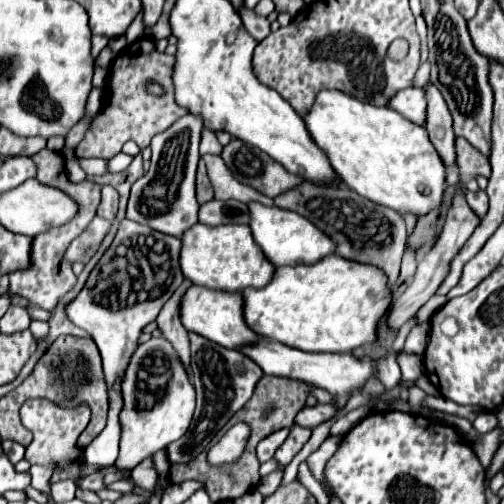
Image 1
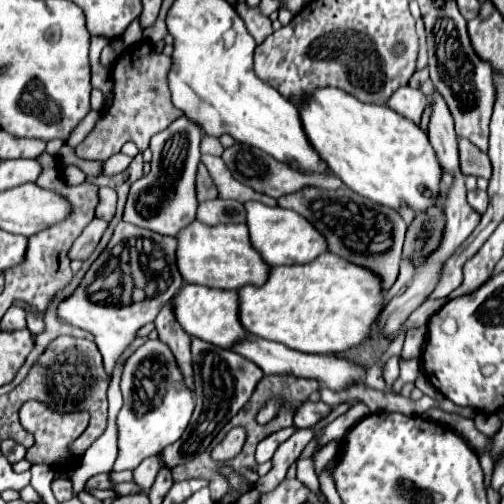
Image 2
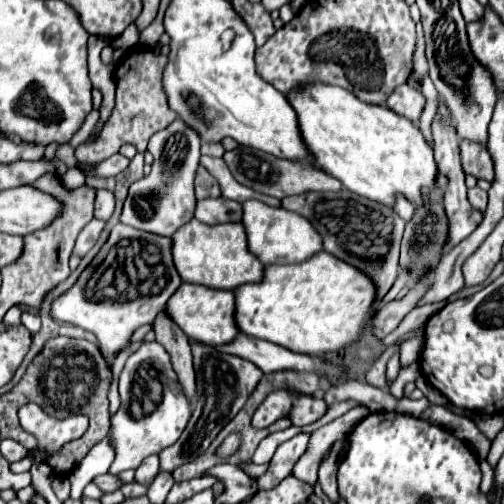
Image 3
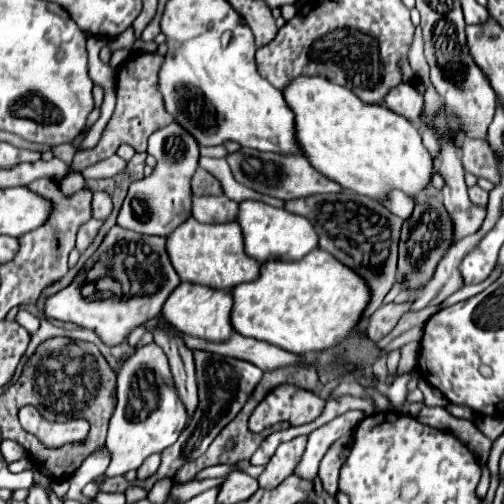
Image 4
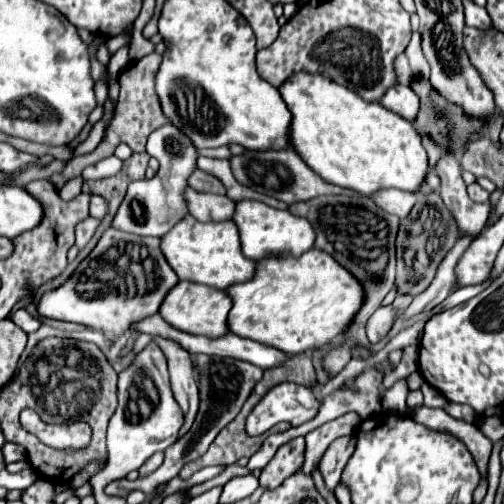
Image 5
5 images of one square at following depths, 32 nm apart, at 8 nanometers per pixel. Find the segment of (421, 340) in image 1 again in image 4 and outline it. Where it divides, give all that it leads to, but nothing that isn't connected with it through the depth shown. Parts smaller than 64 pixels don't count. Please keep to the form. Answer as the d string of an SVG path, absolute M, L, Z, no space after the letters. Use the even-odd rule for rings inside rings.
M408 342L400 348L402 356L400 356L400 366L398 366L398 374L408 372L416 366L418 362L418 352L420 352L420 342Z

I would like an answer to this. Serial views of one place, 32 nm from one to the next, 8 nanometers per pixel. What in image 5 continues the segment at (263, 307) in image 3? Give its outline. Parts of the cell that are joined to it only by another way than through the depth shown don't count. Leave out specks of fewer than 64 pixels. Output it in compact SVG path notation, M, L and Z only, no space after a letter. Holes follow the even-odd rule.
M312 248L298 258L268 258L260 260L256 266L256 276L244 284L228 288L228 294L234 302L230 310L230 332L250 338L262 344L270 344L288 354L302 354L330 346L336 338L344 336L348 326L354 322L354 316L364 306L364 288L356 276L352 276L342 264L338 264L328 252Z

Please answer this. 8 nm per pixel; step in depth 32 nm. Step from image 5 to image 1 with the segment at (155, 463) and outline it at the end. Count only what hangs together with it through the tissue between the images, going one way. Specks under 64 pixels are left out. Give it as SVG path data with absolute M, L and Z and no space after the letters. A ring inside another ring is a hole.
M146 458L142 460L134 470L132 470L132 480L136 480L138 486L146 490L156 490L158 488L158 474L152 468L152 460Z

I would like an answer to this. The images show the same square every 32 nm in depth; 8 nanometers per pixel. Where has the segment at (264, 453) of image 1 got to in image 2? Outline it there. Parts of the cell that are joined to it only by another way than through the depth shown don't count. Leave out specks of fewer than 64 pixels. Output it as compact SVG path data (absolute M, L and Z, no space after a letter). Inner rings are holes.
M292 426L292 428L278 430L278 432L274 432L274 434L266 436L266 438L258 444L258 448L256 448L256 462L258 462L258 464L268 462L268 460L272 458L272 454L276 452L276 448L278 448L284 440L288 440L292 432L294 432L294 426Z

